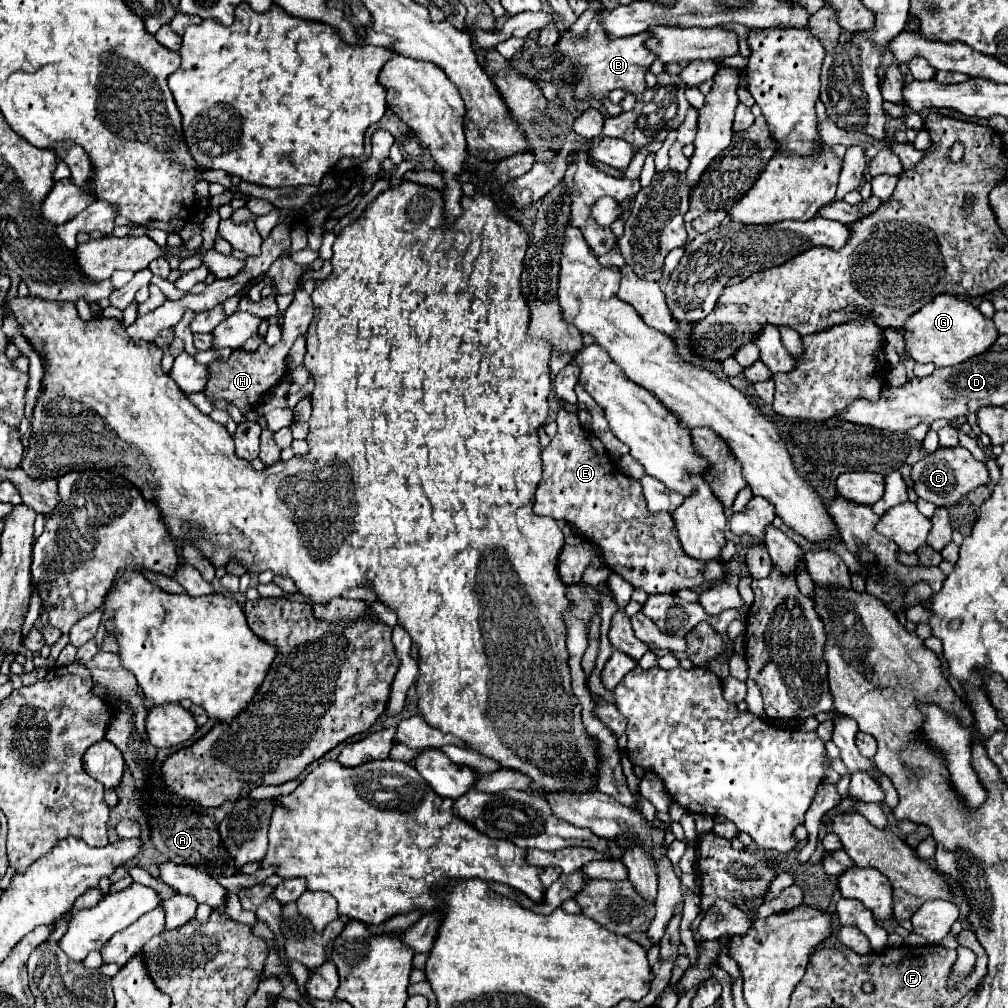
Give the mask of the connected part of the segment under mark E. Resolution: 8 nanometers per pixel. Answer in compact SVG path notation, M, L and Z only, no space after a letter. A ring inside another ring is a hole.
M559 408L557 436L543 448L541 458L543 478L537 488L533 512L577 526L589 542L601 548L609 568L635 588L641 588L647 594L661 594L715 582L715 578L705 578L701 572L689 572L701 570L703 564L683 556L677 524L671 514L647 512L639 480L615 470L601 440L579 424L577 412Z

